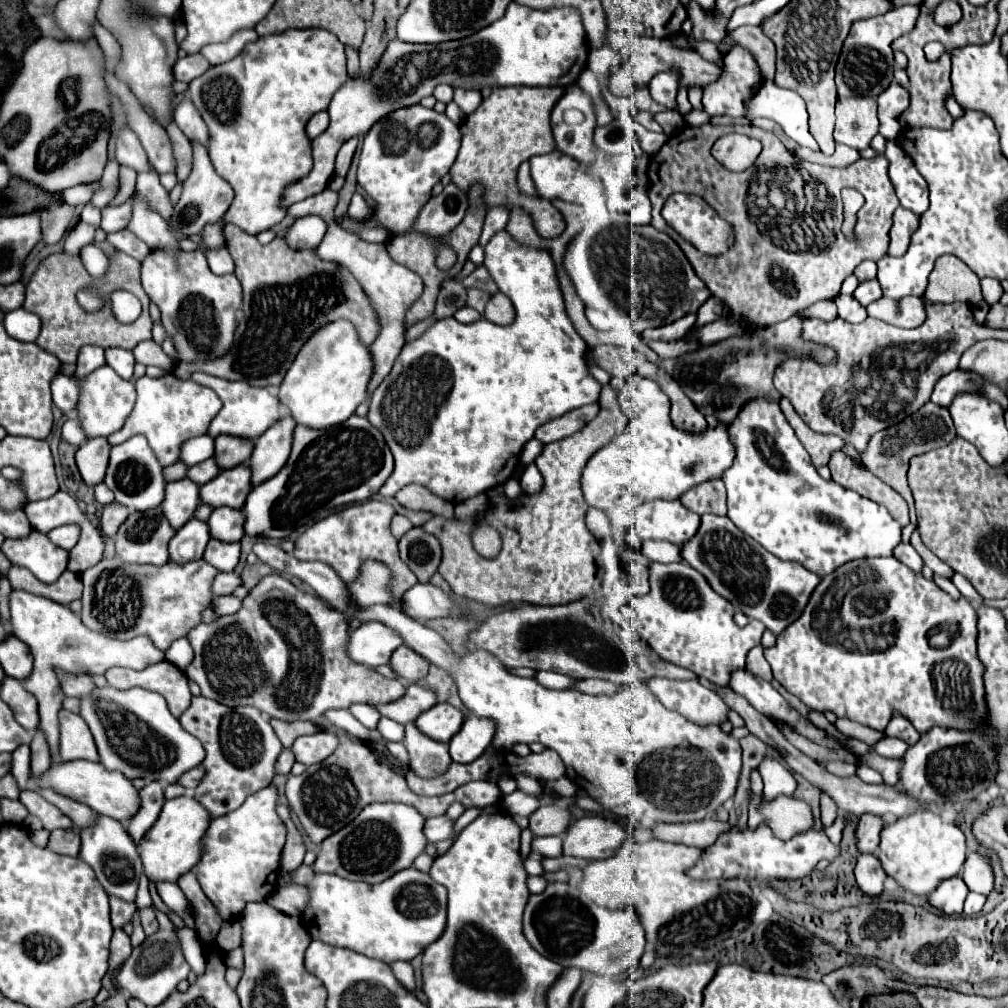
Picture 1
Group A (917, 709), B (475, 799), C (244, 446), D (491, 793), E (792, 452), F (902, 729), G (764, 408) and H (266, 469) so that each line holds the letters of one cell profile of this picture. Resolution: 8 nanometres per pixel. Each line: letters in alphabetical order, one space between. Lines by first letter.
A
B D
C
E G
F
H

